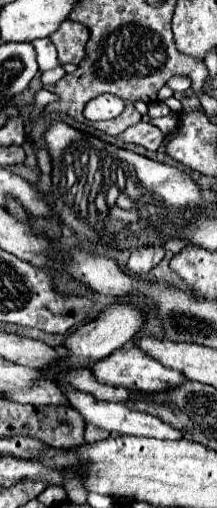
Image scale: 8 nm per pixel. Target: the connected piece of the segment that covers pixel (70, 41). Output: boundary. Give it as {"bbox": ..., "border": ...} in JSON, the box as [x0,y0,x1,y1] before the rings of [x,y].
{"bbox":[50,20,88,64],"border":[[[66,20],[50,36],[50,40],[54,42],[58,50],[60,64],[78,64],[84,56],[84,44],[88,40],[88,30],[78,22]]]}

